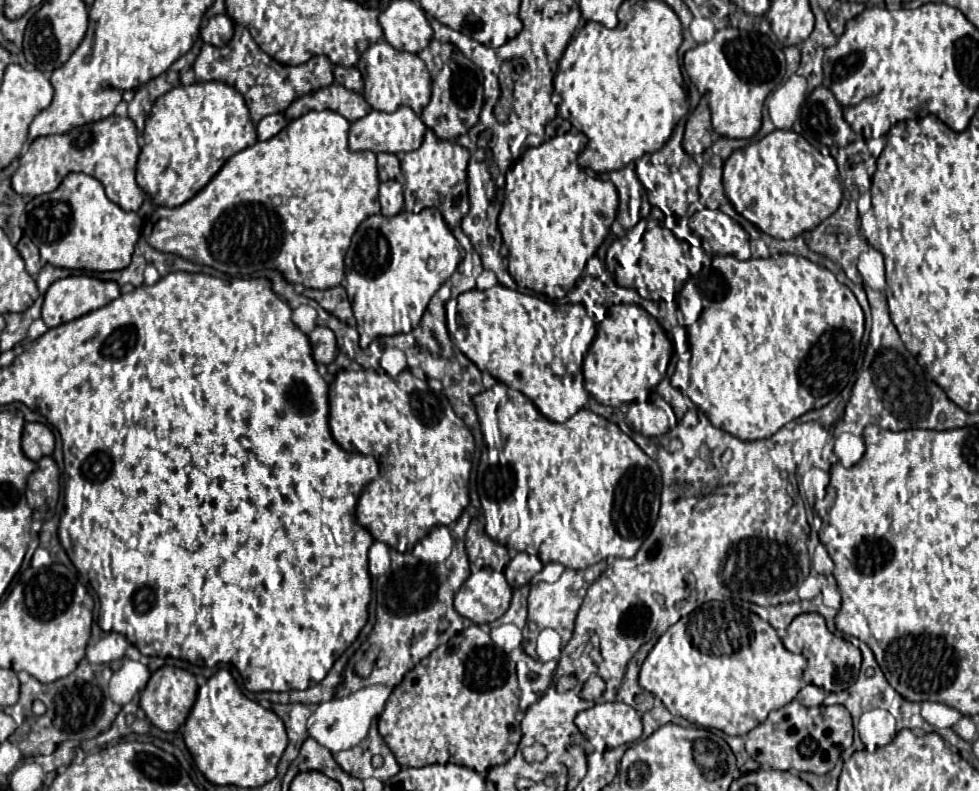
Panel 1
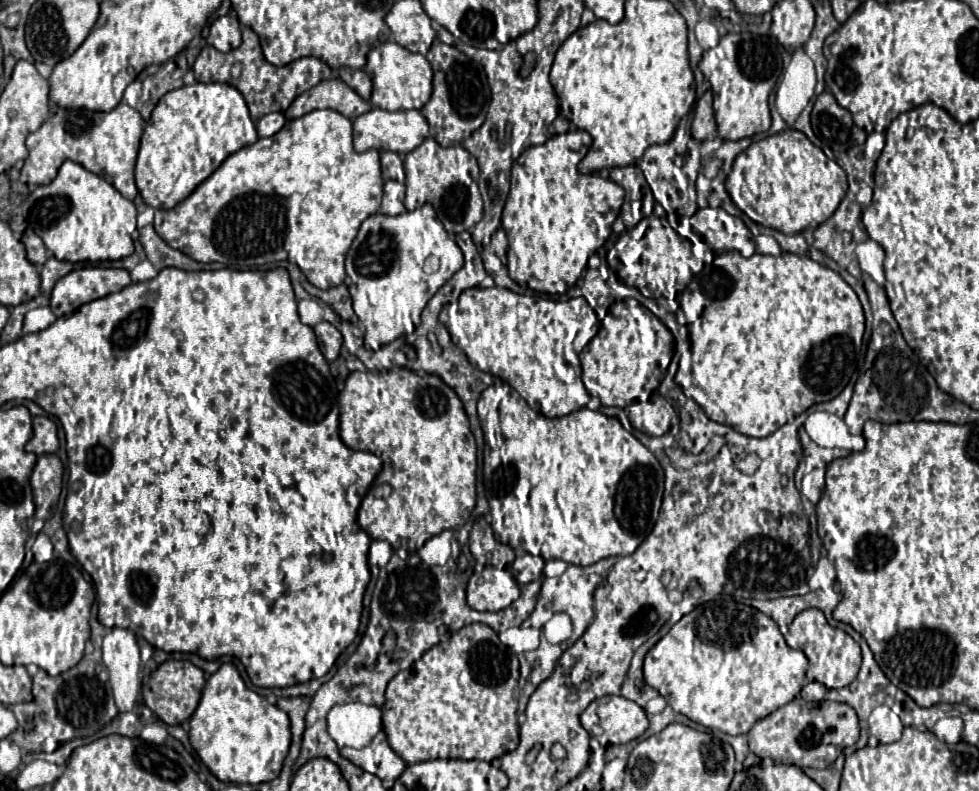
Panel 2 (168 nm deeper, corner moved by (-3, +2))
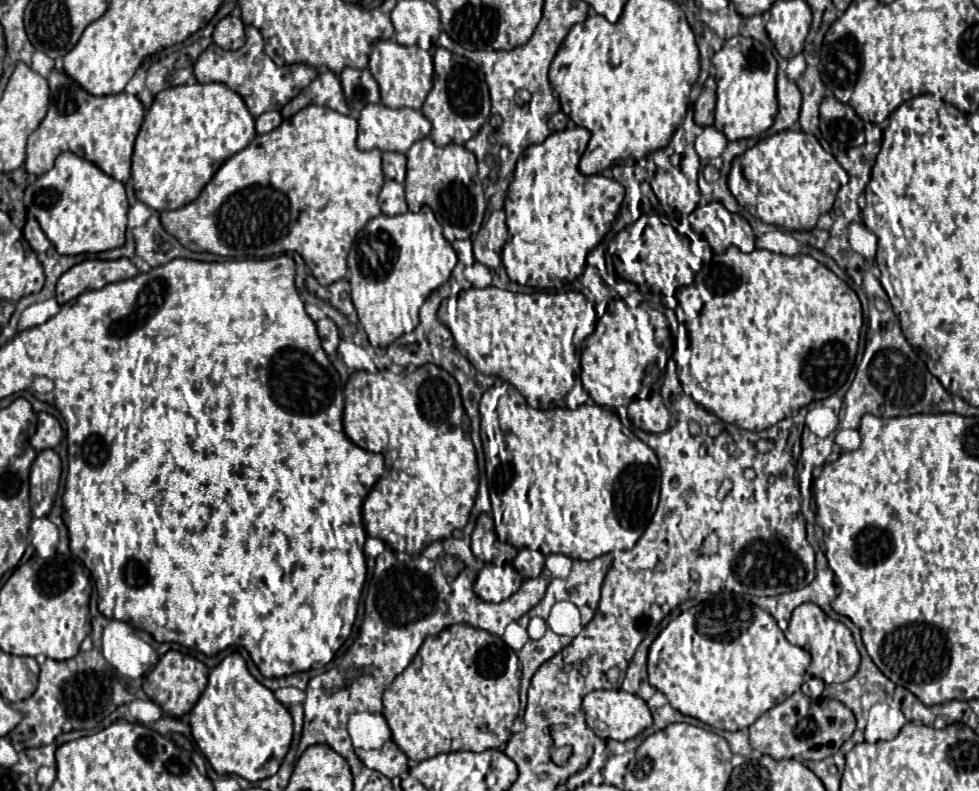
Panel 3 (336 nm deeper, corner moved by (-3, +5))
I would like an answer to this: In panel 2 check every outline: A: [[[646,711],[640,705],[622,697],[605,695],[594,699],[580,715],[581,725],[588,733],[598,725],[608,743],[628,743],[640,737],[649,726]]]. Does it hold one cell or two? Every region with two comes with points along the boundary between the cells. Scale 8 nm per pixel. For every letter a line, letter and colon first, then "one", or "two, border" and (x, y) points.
A: one

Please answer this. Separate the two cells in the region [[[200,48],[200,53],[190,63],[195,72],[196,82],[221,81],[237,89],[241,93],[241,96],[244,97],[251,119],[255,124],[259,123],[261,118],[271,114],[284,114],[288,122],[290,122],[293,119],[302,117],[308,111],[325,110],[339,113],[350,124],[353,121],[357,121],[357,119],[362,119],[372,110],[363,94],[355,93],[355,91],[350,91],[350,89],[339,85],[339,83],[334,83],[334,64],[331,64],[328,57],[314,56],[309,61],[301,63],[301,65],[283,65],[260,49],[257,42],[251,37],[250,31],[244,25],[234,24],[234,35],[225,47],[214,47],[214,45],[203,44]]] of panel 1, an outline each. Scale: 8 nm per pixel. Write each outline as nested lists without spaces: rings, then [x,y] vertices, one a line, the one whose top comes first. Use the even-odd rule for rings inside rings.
[[[234,24],[234,35],[225,47],[214,47],[214,45],[203,44],[200,48],[200,53],[190,63],[195,72],[196,82],[221,81],[237,89],[241,93],[241,96],[244,97],[251,119],[255,124],[259,123],[261,118],[267,115],[285,114],[289,105],[292,105],[293,101],[297,100],[298,97],[317,91],[317,89],[322,89],[322,87],[329,87],[334,82],[334,64],[331,64],[328,57],[314,56],[309,61],[301,63],[301,65],[283,65],[260,49],[257,42],[251,37],[250,31],[244,25]]]
[[[333,82],[329,87],[322,87],[322,89],[298,97],[292,105],[289,105],[284,116],[290,122],[302,117],[308,111],[325,110],[339,113],[350,124],[368,115],[372,107],[369,106],[363,94],[355,93]]]

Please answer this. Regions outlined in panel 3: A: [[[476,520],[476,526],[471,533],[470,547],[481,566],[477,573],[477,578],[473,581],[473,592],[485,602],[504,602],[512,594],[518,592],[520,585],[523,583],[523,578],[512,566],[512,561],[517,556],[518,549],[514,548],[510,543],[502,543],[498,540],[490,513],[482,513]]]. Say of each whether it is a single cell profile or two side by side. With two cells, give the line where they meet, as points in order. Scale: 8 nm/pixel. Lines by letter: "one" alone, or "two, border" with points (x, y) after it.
A: two, border (511, 562), (508, 561), (500, 565), (488, 562), (481, 564)

